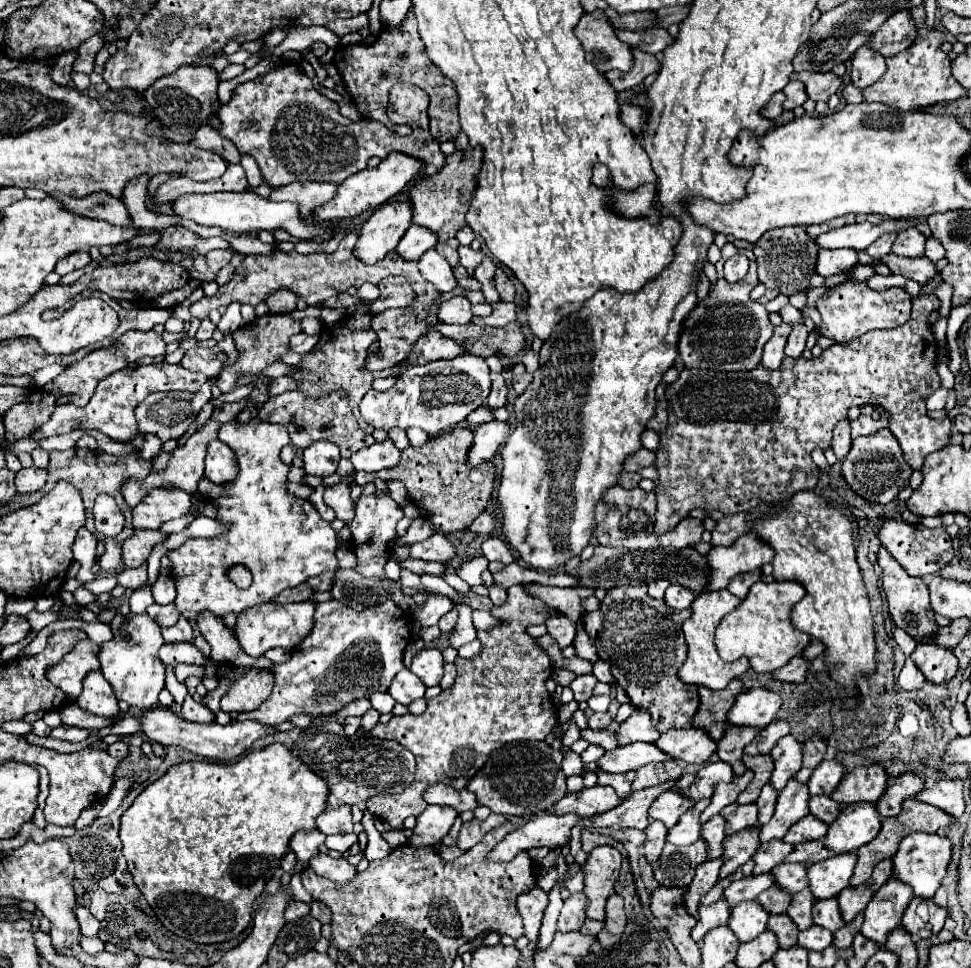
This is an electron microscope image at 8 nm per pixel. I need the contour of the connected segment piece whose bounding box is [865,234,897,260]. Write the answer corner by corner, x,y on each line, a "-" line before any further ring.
885,234
885,236
877,238
871,246
867,246
867,248
865,248
865,252
867,252
871,258
875,258
875,260
879,260
879,258
887,256
887,254
891,252
891,244
893,244
895,236
897,236
897,234

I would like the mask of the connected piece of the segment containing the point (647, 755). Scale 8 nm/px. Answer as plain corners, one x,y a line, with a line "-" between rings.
635,742
605,752
603,758
597,760
597,766
607,772
629,772
645,766
647,762
663,762
663,760
673,760
673,758
667,758
667,754
663,754
655,744

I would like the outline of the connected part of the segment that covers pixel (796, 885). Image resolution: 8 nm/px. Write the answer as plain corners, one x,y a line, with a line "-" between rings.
781,862
779,866
775,866
775,870
771,870
775,874
775,882
795,894
803,888
807,888
807,870
809,866
803,866
801,862
795,862
795,864
789,864
789,862

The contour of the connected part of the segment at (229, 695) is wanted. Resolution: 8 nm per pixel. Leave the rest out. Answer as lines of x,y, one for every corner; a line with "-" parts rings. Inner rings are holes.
229,666
225,670
225,674
219,676
219,680
233,680
231,688
221,698
221,710
227,712
227,714
229,712
251,712
251,710
259,708
273,690
273,674
269,670
257,670
257,668
251,668
251,666
-
235,670
243,670
245,674
235,678

